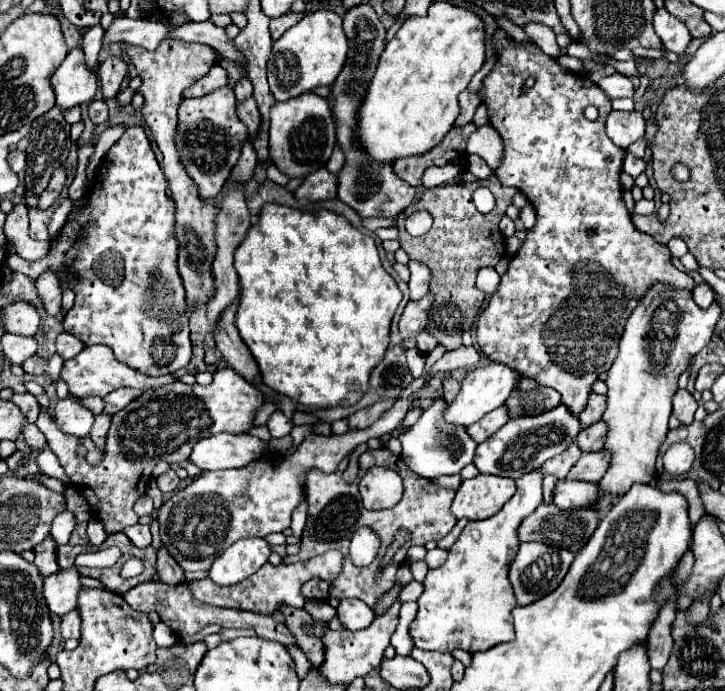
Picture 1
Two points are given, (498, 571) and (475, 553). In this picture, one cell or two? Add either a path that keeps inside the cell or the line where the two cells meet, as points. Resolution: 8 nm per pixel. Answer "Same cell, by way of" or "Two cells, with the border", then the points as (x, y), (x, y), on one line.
Same cell, by way of (486, 560)

